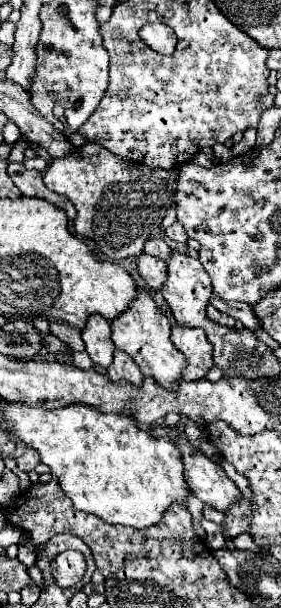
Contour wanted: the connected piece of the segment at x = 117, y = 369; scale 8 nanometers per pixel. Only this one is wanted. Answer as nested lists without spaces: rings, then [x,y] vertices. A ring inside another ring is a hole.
[[[115,348],[113,352],[113,364],[107,368],[107,376],[111,382],[119,382],[121,378],[133,382],[135,386],[141,386],[143,382],[143,374],[139,370],[139,366],[135,366],[135,362],[131,362],[131,358],[127,358],[127,354],[121,354],[119,348]]]

